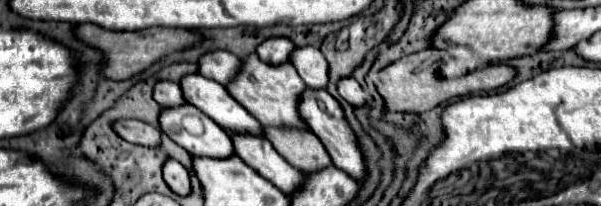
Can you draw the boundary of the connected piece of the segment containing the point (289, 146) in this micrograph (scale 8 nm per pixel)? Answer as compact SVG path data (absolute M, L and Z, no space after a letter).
M266 127L266 139L290 165L298 167L300 171L316 173L332 165L330 153L314 133L274 131L274 127Z

